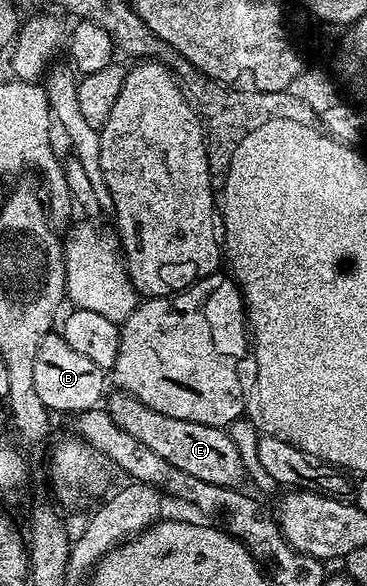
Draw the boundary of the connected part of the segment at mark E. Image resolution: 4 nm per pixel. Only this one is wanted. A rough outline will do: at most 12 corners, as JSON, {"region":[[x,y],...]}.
{"region":[[115,389],[124,433],[189,476],[229,488],[242,454],[225,429],[164,416]]}

